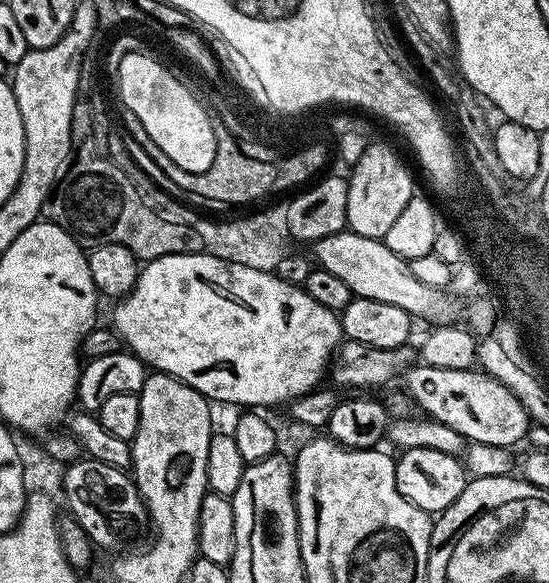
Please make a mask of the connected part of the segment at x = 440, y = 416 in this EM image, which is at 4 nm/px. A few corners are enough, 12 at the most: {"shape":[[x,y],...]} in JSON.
{"shape":[[418,363],[410,401],[469,442],[513,448],[531,421],[486,372]]}

